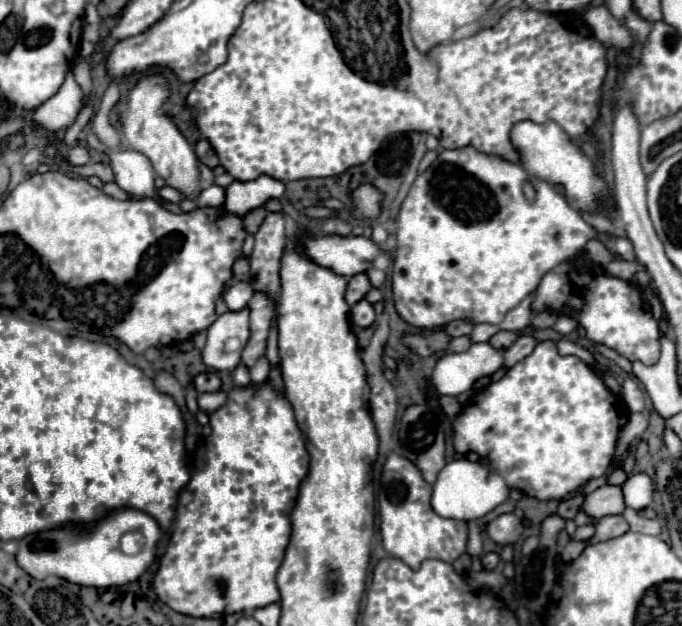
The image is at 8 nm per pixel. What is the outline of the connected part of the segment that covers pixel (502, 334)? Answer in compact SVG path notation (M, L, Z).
M498 331L492 339L490 339L490 345L496 347L496 349L508 349L522 333L516 333L516 331Z

